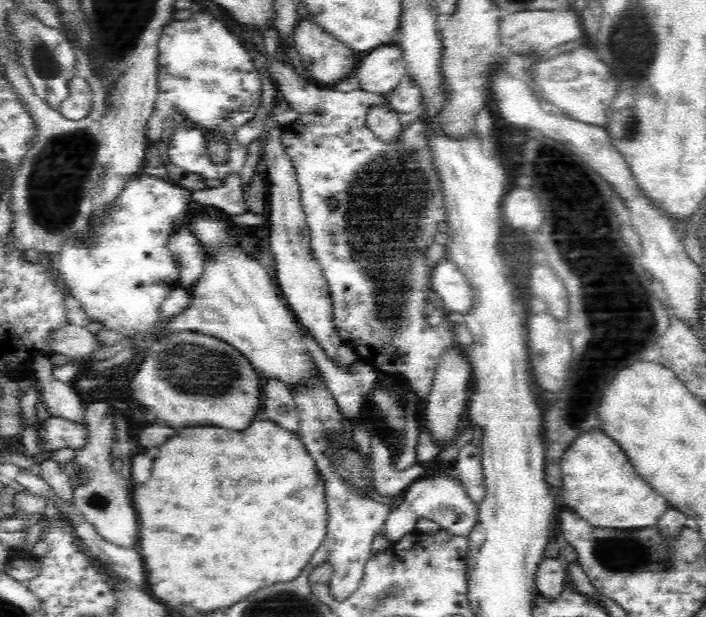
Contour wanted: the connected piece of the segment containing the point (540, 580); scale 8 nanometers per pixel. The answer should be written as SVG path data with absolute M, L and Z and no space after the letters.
M544 558L534 578L536 578L536 596L556 598L558 594L562 594L562 588L568 582L566 562L562 558Z

